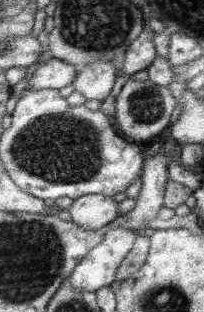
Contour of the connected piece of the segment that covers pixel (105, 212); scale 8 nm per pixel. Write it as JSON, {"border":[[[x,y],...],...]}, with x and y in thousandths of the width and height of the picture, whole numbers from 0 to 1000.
{"border":[[[505,622],[377,635],[333,670],[343,702],[426,740],[485,740],[539,724],[588,692],[583,644]]]}

